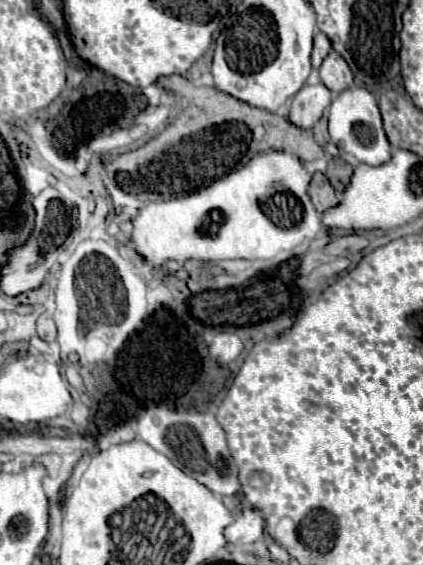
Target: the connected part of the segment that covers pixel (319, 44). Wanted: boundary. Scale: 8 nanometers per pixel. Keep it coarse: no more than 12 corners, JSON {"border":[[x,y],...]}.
{"border":[[318,31],[314,35],[312,69],[318,69],[330,53],[330,39]]}

